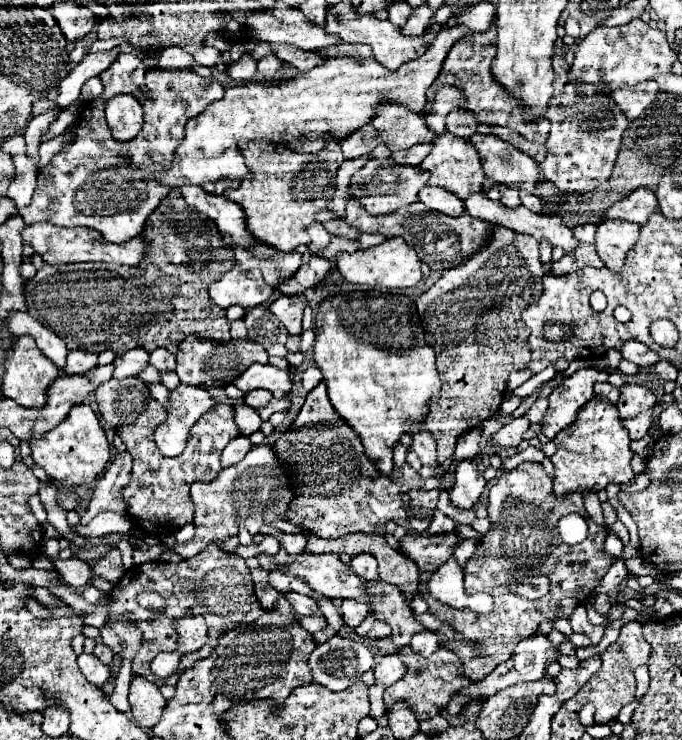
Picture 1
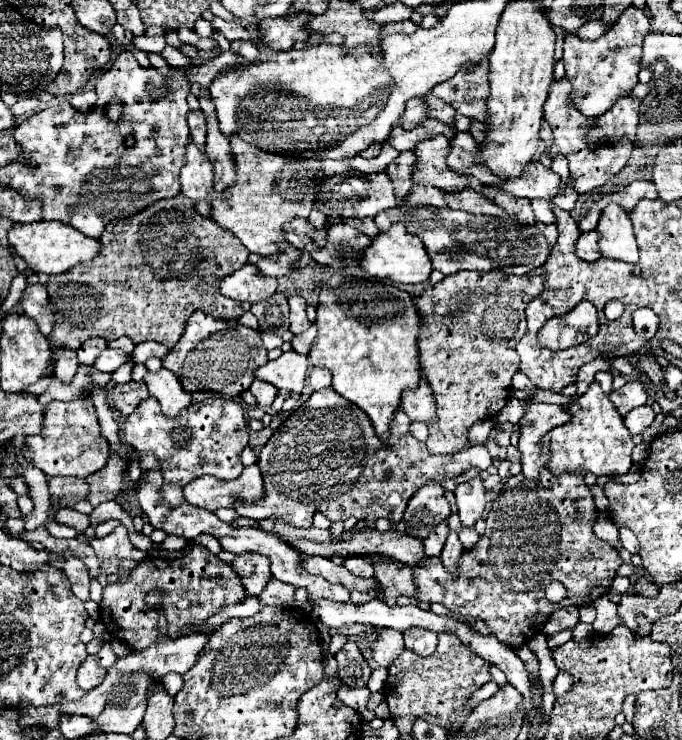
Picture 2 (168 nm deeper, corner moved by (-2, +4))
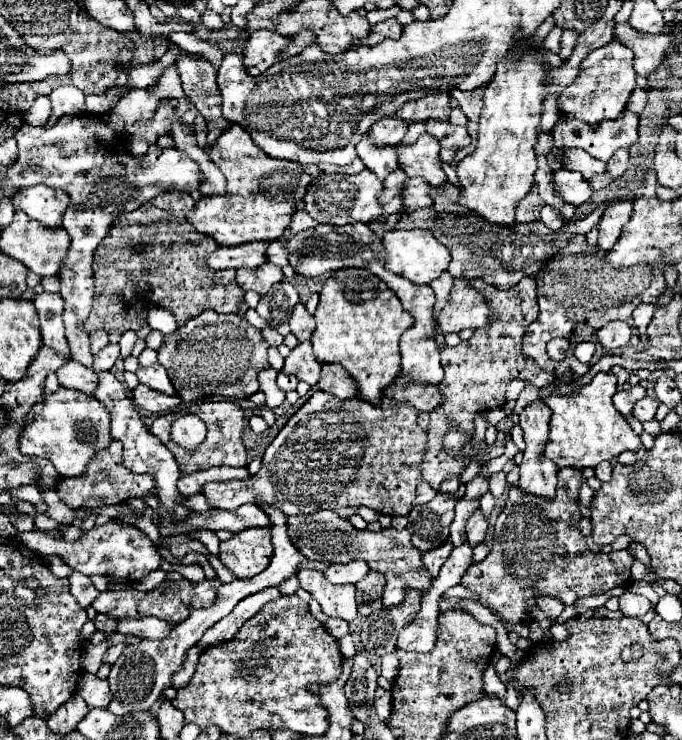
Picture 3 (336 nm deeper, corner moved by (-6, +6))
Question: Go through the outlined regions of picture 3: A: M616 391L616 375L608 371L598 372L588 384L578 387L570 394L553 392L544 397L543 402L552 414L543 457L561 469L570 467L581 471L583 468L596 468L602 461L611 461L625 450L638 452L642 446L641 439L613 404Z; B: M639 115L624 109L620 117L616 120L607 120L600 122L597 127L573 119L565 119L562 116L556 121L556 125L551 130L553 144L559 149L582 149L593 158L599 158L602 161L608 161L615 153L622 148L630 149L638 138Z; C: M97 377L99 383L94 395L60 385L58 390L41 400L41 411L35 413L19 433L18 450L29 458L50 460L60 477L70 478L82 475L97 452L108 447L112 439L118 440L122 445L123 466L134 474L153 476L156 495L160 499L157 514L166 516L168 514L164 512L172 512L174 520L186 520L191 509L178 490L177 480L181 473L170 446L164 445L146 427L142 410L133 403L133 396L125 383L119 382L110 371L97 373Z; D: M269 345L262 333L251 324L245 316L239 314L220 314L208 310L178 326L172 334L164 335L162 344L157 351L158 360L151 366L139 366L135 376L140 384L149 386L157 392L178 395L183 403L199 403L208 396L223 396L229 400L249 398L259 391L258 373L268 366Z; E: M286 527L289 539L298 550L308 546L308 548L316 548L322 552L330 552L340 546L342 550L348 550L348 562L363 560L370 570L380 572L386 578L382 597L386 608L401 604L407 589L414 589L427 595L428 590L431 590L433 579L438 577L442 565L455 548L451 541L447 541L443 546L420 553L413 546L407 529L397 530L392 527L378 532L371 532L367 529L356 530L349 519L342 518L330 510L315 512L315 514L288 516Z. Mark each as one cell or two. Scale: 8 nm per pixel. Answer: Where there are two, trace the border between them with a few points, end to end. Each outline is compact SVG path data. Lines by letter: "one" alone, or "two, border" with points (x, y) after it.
A: one
B: one
C: two, border (92, 395), (103, 405), (109, 416), (109, 434), (113, 438)
D: two, border (156, 361), (167, 373), (176, 394)
E: two, border (421, 553), (423, 565), (433, 578)

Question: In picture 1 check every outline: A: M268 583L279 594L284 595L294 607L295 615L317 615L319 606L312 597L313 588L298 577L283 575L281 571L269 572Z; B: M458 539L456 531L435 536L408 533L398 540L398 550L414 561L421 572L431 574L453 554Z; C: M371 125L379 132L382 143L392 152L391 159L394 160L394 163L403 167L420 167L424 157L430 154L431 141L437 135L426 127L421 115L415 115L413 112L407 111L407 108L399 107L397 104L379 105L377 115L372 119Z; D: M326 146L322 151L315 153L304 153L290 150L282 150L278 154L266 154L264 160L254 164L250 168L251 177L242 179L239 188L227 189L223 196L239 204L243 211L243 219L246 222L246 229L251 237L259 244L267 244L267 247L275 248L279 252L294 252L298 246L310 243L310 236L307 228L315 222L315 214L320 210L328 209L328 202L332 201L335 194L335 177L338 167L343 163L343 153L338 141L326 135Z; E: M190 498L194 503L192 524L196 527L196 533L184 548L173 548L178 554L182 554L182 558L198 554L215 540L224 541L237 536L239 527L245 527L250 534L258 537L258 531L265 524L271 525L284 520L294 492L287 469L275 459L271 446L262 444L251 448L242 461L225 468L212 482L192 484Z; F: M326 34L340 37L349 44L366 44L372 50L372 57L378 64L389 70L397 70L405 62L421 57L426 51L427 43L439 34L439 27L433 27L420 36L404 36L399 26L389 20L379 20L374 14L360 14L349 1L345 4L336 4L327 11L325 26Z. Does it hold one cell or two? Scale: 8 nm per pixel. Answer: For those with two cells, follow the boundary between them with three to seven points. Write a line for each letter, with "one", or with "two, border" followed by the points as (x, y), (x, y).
A: two, border (282, 594), (293, 591), (311, 595)
B: one
C: two, border (430, 143), (416, 143), (392, 153)
D: one
E: one
F: one

